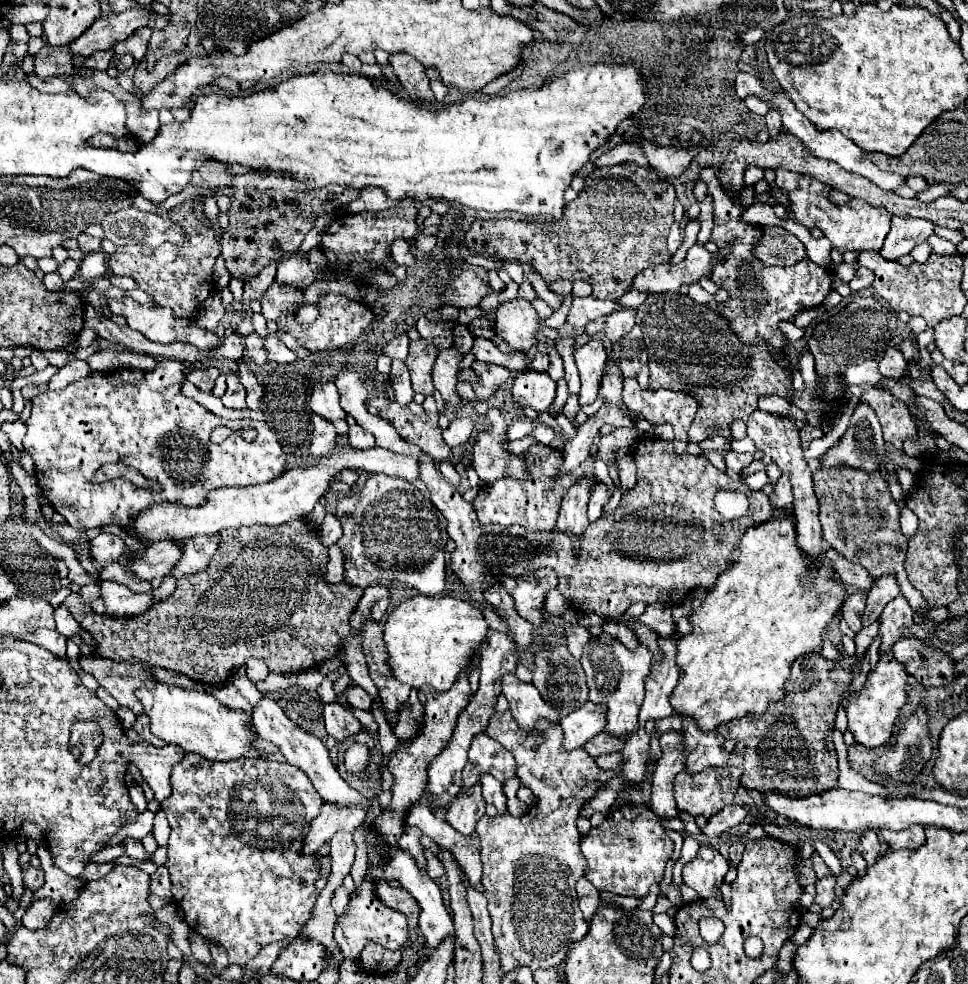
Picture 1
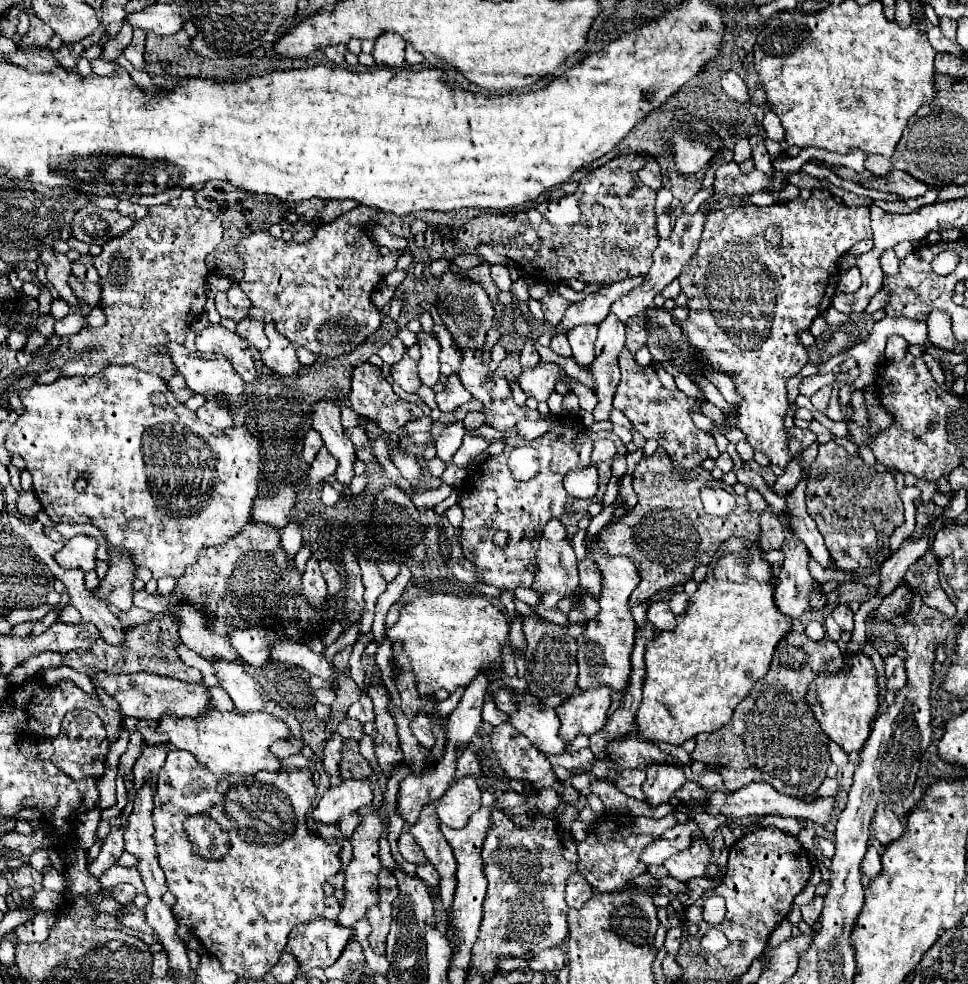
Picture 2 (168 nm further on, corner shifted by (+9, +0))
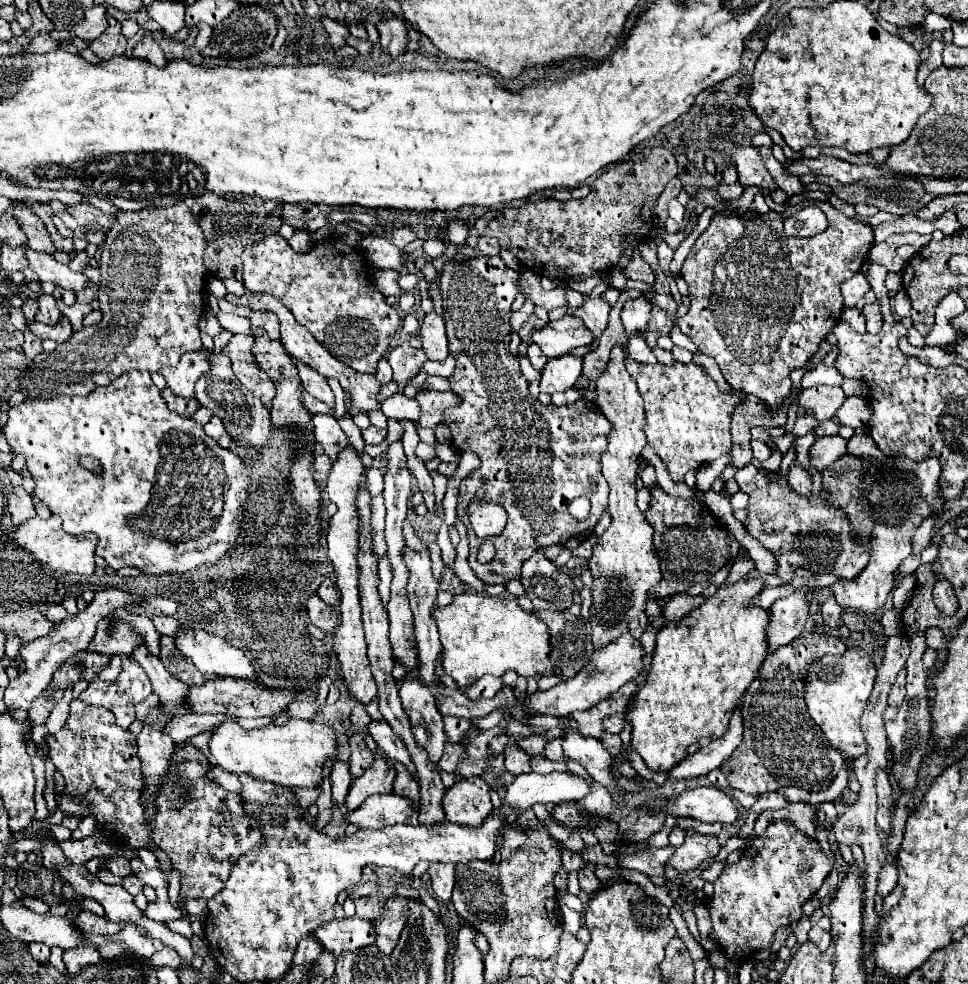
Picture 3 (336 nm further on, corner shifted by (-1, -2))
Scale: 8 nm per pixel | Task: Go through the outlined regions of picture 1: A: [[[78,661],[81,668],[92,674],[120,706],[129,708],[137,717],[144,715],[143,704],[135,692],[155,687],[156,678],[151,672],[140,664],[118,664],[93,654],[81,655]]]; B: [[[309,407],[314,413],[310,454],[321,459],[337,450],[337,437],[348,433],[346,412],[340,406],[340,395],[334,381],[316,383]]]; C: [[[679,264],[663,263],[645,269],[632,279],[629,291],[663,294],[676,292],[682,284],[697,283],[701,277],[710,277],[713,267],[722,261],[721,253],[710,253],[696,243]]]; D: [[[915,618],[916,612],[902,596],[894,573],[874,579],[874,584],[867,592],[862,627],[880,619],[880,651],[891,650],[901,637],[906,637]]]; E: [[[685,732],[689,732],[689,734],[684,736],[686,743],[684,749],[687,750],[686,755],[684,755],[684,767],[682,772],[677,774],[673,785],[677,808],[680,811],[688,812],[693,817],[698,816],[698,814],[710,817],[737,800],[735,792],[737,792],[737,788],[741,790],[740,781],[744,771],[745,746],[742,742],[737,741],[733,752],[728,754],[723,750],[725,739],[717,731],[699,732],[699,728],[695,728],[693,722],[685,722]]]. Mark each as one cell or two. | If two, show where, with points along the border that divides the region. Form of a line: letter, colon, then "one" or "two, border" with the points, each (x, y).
A: one
B: two, border (314, 414), (326, 419), (334, 427), (338, 435)
C: one
D: two, border (901, 595), (899, 594), (894, 597), (883, 608), (879, 616), (880, 618)
E: two, border (729, 754), (722, 765), (706, 767), (696, 774), (689, 774), (683, 770)

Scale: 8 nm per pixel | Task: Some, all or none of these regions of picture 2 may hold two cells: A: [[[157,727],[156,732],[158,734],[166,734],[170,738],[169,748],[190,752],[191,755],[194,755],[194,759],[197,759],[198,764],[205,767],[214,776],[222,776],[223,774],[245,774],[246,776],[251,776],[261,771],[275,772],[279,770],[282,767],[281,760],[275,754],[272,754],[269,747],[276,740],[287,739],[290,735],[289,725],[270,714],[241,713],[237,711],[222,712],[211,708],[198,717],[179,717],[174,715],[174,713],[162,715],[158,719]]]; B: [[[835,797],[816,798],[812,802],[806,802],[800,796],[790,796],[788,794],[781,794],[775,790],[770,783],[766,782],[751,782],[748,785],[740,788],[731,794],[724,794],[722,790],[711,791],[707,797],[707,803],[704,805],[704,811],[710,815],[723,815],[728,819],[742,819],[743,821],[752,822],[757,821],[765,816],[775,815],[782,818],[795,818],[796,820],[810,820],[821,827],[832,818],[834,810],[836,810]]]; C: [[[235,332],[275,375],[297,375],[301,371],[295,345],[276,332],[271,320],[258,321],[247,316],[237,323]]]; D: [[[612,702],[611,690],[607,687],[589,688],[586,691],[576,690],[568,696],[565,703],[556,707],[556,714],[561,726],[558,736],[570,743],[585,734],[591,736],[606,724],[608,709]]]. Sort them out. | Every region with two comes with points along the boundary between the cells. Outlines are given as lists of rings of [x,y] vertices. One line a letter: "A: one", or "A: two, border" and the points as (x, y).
A: one
B: one
C: two, border (264, 320), (263, 330), (268, 344), (258, 354)
D: one

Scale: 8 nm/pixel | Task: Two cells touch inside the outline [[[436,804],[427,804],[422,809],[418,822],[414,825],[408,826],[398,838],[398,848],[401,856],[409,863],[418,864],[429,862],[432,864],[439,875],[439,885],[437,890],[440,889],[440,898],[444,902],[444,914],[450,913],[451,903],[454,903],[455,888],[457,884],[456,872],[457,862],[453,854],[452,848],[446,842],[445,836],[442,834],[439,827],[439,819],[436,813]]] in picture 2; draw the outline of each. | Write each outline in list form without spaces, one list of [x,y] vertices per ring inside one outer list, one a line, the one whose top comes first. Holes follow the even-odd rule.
[[[435,803],[425,805],[418,822],[408,826],[407,830],[424,851],[427,862],[432,864],[438,872],[437,890],[440,889],[440,898],[442,898],[445,908],[443,912],[447,915],[450,913],[451,903],[454,903],[457,862],[452,848],[441,832],[435,809]]]
[[[404,830],[398,839],[399,852],[407,862],[418,866],[418,864],[428,861],[423,853],[424,851],[408,830]]]

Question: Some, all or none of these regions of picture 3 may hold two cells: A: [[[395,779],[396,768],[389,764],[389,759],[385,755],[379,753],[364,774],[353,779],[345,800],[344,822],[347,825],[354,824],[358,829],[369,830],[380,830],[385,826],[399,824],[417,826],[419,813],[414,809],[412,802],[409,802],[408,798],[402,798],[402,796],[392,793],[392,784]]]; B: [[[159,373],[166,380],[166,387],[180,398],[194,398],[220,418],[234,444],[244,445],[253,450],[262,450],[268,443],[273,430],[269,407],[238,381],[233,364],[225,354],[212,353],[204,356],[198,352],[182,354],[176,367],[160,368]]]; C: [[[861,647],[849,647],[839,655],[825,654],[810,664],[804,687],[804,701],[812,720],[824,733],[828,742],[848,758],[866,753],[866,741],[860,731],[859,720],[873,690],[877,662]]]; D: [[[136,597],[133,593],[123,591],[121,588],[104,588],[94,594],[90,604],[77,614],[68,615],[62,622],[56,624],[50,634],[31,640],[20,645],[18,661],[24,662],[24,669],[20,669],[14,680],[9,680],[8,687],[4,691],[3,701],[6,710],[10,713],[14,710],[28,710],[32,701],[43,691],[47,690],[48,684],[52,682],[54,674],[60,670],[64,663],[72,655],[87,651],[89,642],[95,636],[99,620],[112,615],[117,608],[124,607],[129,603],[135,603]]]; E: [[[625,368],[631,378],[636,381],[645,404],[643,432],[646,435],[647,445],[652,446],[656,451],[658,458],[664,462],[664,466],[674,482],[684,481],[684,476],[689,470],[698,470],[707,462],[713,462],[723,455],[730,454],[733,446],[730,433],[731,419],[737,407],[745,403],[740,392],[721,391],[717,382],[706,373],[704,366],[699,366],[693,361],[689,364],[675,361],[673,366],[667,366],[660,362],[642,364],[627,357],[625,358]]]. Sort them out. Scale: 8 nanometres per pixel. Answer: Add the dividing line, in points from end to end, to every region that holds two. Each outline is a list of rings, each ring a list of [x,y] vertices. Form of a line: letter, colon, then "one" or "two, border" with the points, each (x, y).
A: two, border (391, 793), (372, 794), (354, 809), (346, 811)
B: two, border (209, 356), (210, 367), (197, 379), (194, 385), (195, 399)
C: one
D: one
E: one

